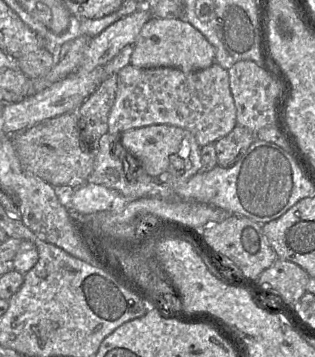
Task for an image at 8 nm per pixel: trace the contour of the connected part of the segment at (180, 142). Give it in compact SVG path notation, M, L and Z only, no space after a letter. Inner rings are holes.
M151 125L121 135L104 135L96 143L91 181L132 199L149 196L173 199L177 198L176 190L201 169L201 147L191 132L172 125Z

